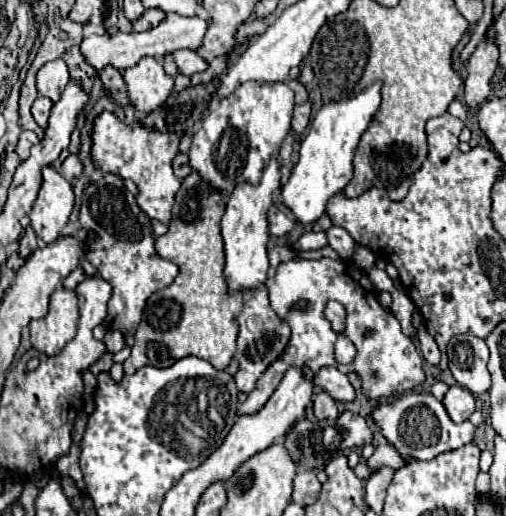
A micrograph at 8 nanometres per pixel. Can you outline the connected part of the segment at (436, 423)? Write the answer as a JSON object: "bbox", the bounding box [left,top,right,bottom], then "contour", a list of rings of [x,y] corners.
{"bbox":[371,392,475,460],"contour":[[[405,392],[393,402],[379,402],[373,408],[371,418],[399,454],[409,454],[415,460],[433,460],[443,452],[451,452],[473,442],[475,436],[475,426],[469,420],[455,424],[447,416],[443,402],[429,392]]]}

